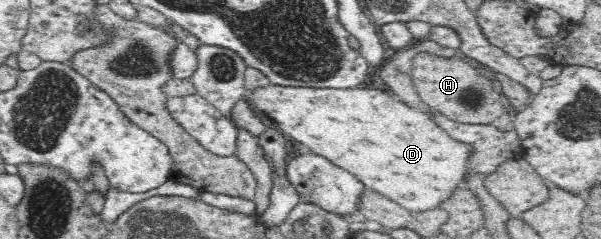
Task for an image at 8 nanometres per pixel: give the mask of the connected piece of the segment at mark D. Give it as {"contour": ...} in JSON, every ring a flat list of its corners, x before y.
{"contour":[[269,85,246,94,245,101,253,112,263,112,290,142,329,158,357,176,367,188,395,200,399,206,415,212,437,208,463,184,471,146,449,138,427,114,401,106,388,89]]}

